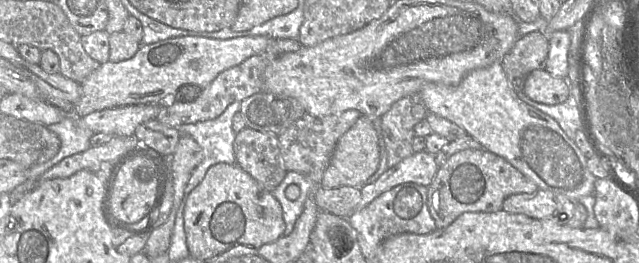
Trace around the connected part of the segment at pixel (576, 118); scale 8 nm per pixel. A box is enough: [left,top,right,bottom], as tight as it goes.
[518,94,583,141]

